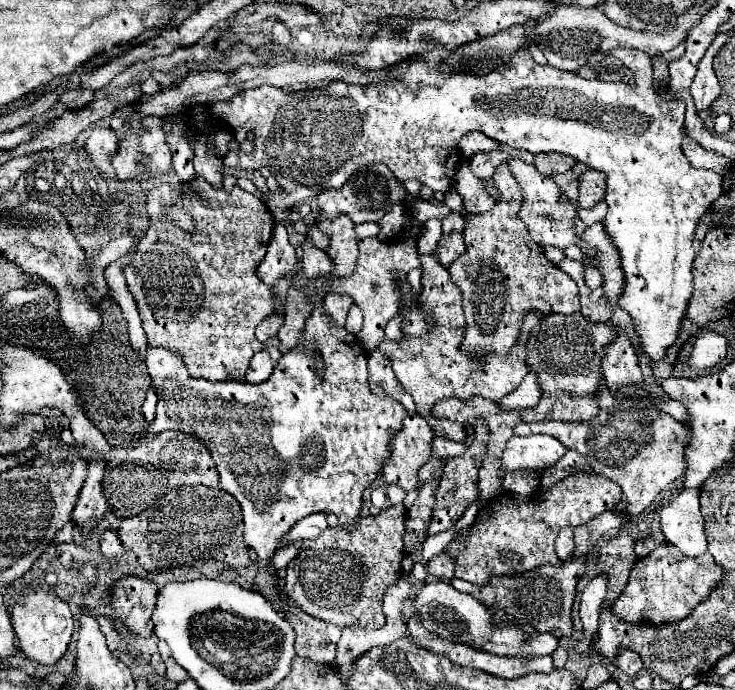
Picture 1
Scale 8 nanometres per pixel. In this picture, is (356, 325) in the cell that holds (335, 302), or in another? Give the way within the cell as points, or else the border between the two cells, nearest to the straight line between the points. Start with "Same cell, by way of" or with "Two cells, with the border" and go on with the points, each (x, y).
Two cells, with the border (345, 326), (348, 313), (350, 312), (352, 305), (354, 304)

